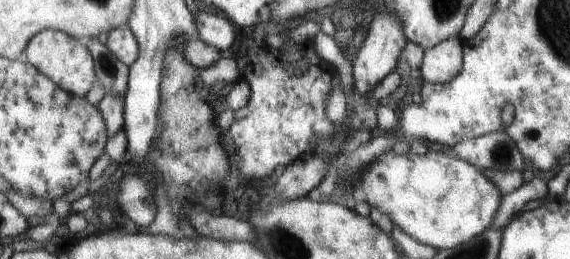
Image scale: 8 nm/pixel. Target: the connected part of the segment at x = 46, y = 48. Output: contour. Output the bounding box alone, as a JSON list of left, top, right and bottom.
[26,29,97,97]

